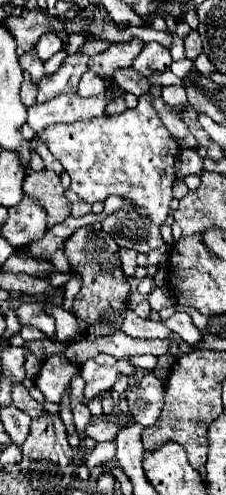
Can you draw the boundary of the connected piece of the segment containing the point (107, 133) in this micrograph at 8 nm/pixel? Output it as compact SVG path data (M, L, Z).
M141 95L135 109L127 109L119 115L101 115L99 119L79 121L79 123L57 123L47 127L43 133L35 135L29 141L29 151L37 151L37 147L45 143L47 149L57 157L57 161L65 167L71 177L71 189L87 203L105 201L109 195L121 195L131 199L135 205L147 211L147 217L155 225L163 225L165 217L171 209L173 199L173 183L175 183L175 155L171 151L171 133L159 121L157 113L151 107L151 97Z

